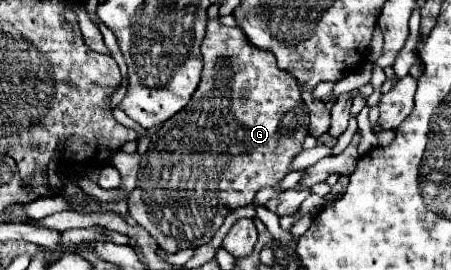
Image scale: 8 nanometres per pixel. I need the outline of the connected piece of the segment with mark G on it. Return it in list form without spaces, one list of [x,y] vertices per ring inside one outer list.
[[[220,16],[216,18],[208,18],[206,22],[206,38],[202,42],[202,58],[204,58],[204,70],[202,70],[202,80],[196,88],[196,92],[192,94],[190,102],[170,120],[166,120],[160,130],[152,136],[152,142],[146,150],[146,154],[142,156],[140,162],[140,174],[138,174],[138,184],[134,188],[134,192],[128,196],[128,212],[130,216],[144,226],[160,244],[160,248],[166,254],[176,254],[182,248],[196,248],[202,244],[208,244],[212,240],[212,236],[216,234],[216,230],[222,226],[224,218],[236,210],[238,206],[246,206],[254,200],[256,192],[266,188],[266,186],[278,186],[282,182],[282,178],[290,172],[290,164],[292,160],[302,152],[302,142],[308,136],[308,108],[302,102],[300,90],[298,90],[298,80],[286,72],[280,70],[276,64],[276,56],[268,50],[256,48],[254,44],[250,44],[250,40],[246,38],[246,34],[242,32],[242,28],[228,28],[220,22]]]

